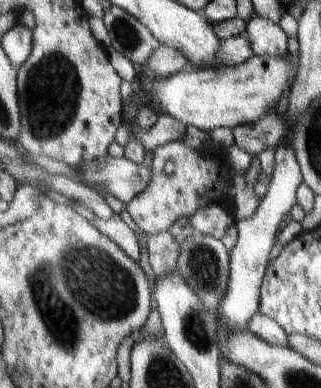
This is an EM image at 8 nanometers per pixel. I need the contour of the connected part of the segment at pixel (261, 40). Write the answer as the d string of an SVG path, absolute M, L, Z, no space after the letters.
M256 16L247 24L246 33L256 55L274 58L288 56L288 34L278 23Z

